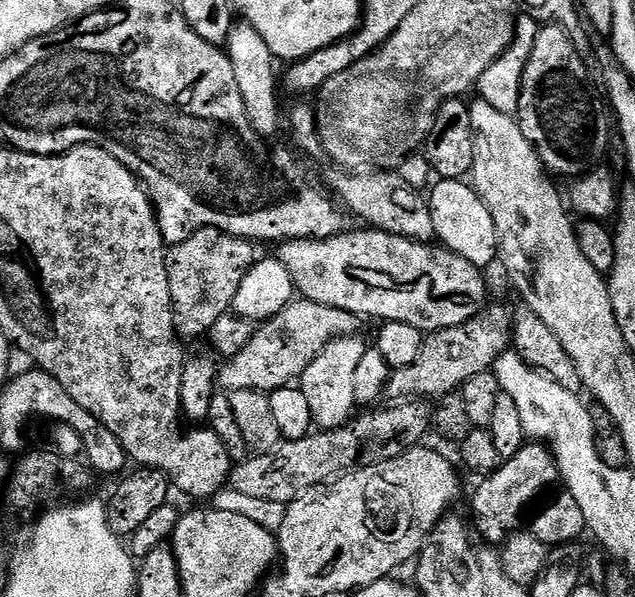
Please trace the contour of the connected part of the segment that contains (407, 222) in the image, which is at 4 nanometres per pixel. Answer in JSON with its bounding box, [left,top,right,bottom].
[326,170,436,244]

